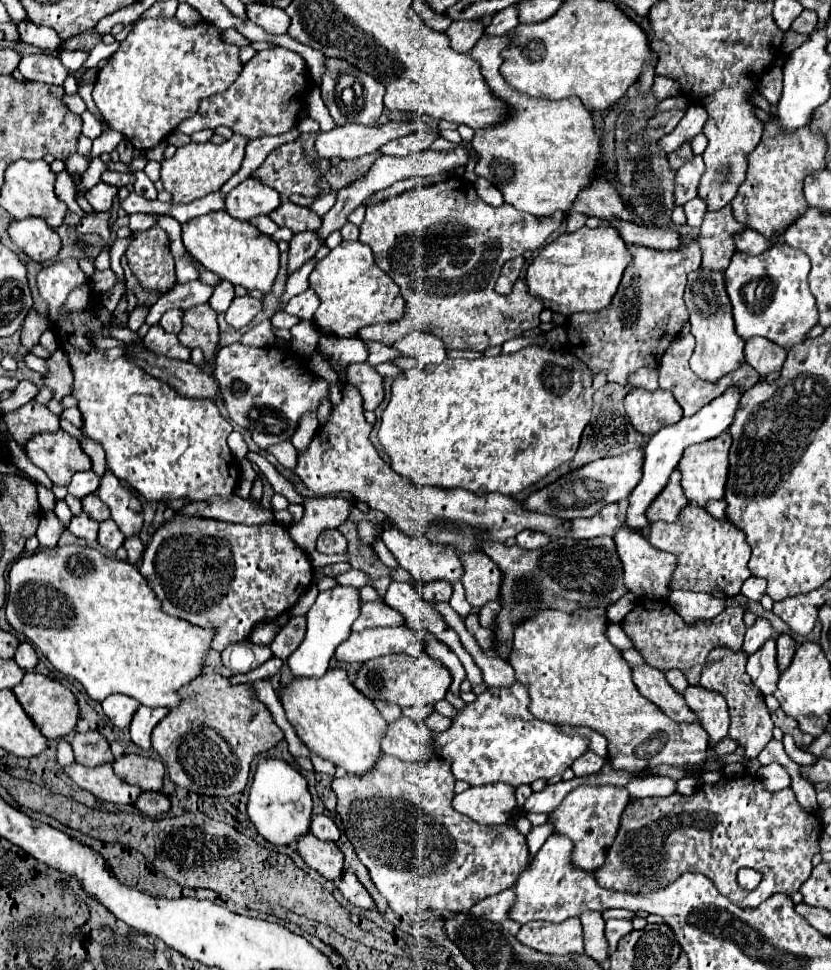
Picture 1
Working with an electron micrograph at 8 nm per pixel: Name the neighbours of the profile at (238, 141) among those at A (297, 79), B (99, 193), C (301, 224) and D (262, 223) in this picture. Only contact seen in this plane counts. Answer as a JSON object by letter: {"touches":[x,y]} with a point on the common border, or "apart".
{"A":{"touches":[242,134]},"B":"apart","C":"apart","D":"apart"}

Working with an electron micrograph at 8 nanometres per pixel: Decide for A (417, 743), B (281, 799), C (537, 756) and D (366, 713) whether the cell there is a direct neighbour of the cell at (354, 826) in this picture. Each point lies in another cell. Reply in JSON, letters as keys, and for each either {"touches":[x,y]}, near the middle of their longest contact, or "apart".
{"A":{"touches":[407,760]},"B":"apart","C":{"touches":[449,765]},"D":{"touches":[365,772]}}

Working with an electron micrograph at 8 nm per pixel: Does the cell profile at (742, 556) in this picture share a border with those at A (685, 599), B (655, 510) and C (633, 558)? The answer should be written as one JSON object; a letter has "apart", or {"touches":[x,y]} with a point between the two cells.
{"A":{"touches":[700,591]},"B":{"touches":[672,521]},"C":{"touches":[668,552]}}

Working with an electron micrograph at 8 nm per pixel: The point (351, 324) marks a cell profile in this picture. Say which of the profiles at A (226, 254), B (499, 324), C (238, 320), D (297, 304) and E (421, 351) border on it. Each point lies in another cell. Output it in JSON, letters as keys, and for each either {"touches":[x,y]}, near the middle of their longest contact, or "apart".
{"A":"apart","B":{"touches":[393,281]},"C":"apart","D":{"touches":[318,300]},"E":"apart"}

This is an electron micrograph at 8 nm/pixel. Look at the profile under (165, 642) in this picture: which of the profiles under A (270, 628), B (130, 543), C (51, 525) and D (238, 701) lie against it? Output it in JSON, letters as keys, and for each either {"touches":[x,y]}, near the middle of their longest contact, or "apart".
{"A":"apart","B":{"touches":[131,564]},"C":{"touches":[49,548]},"D":{"touches":[182,687]}}

